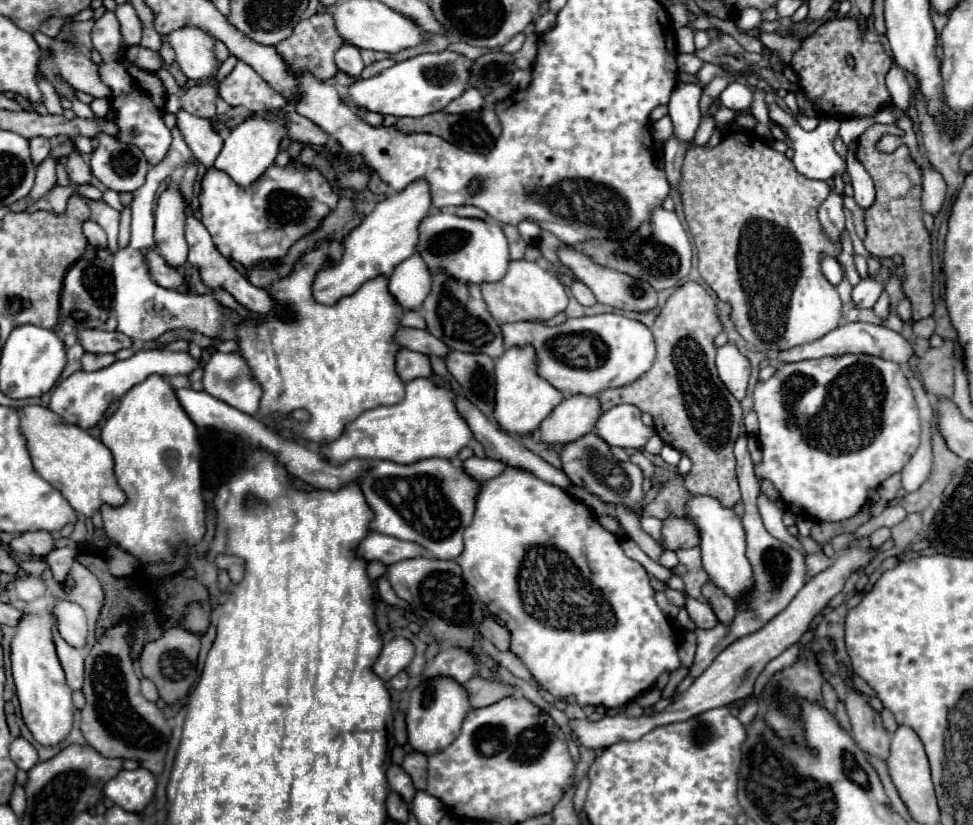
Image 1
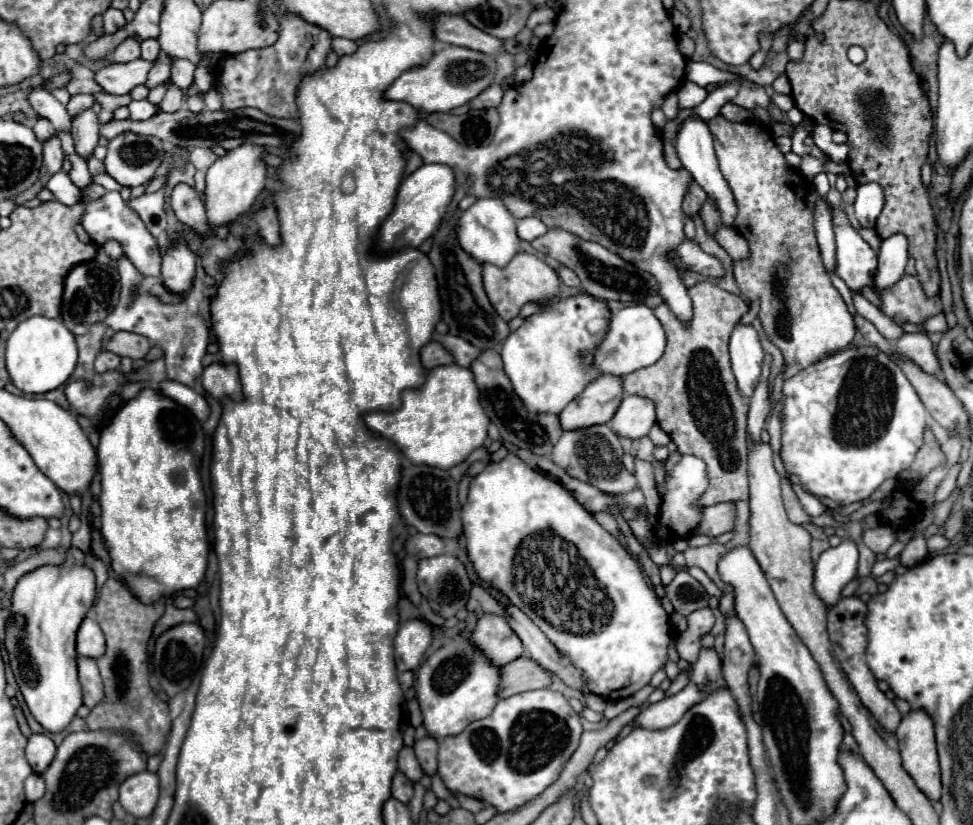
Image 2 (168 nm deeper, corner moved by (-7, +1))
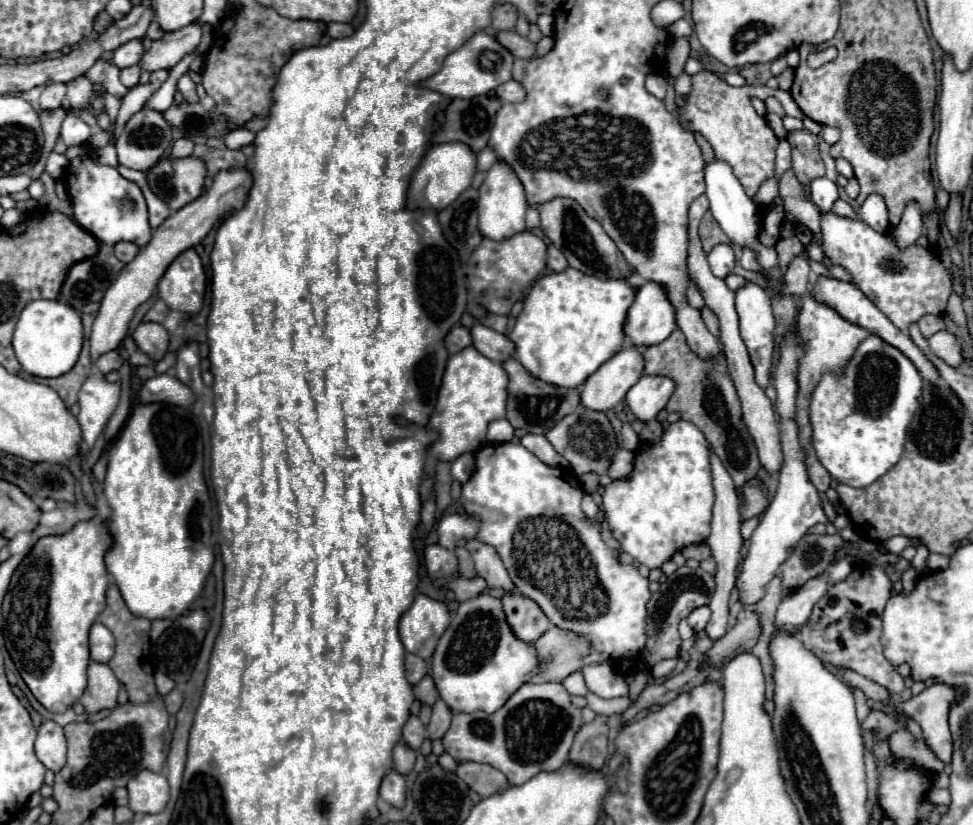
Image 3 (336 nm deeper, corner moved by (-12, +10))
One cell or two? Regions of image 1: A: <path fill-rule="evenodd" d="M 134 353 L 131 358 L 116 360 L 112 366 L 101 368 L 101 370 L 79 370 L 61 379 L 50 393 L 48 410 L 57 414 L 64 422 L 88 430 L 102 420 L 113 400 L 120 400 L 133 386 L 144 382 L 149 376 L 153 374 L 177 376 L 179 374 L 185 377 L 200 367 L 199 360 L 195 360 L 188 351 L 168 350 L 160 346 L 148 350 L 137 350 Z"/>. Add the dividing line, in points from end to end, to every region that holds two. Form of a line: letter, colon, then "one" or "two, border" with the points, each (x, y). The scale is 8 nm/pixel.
A: one

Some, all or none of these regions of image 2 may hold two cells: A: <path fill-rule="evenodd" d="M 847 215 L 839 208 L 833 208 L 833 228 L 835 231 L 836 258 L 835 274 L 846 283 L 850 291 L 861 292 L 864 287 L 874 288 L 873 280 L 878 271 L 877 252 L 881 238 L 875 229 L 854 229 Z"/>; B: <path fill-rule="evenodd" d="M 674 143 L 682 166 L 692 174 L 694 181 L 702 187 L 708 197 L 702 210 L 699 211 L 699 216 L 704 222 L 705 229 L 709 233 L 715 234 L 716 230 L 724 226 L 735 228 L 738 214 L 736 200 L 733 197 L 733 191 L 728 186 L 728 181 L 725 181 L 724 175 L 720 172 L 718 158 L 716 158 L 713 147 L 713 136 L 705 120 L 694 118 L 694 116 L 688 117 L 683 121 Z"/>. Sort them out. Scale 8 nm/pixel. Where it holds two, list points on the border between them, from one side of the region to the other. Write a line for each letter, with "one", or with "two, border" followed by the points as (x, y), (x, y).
A: two, border (857, 229), (858, 234), (876, 252)
B: two, border (709, 199), (718, 211), (723, 226)

